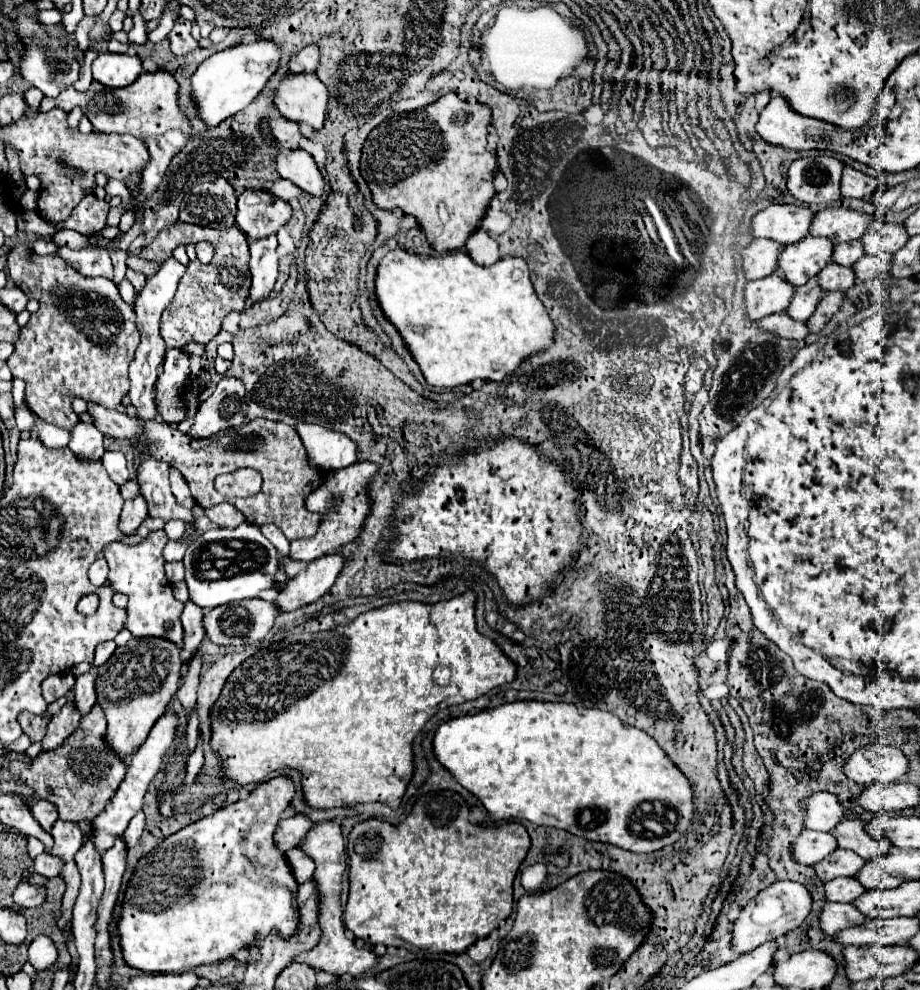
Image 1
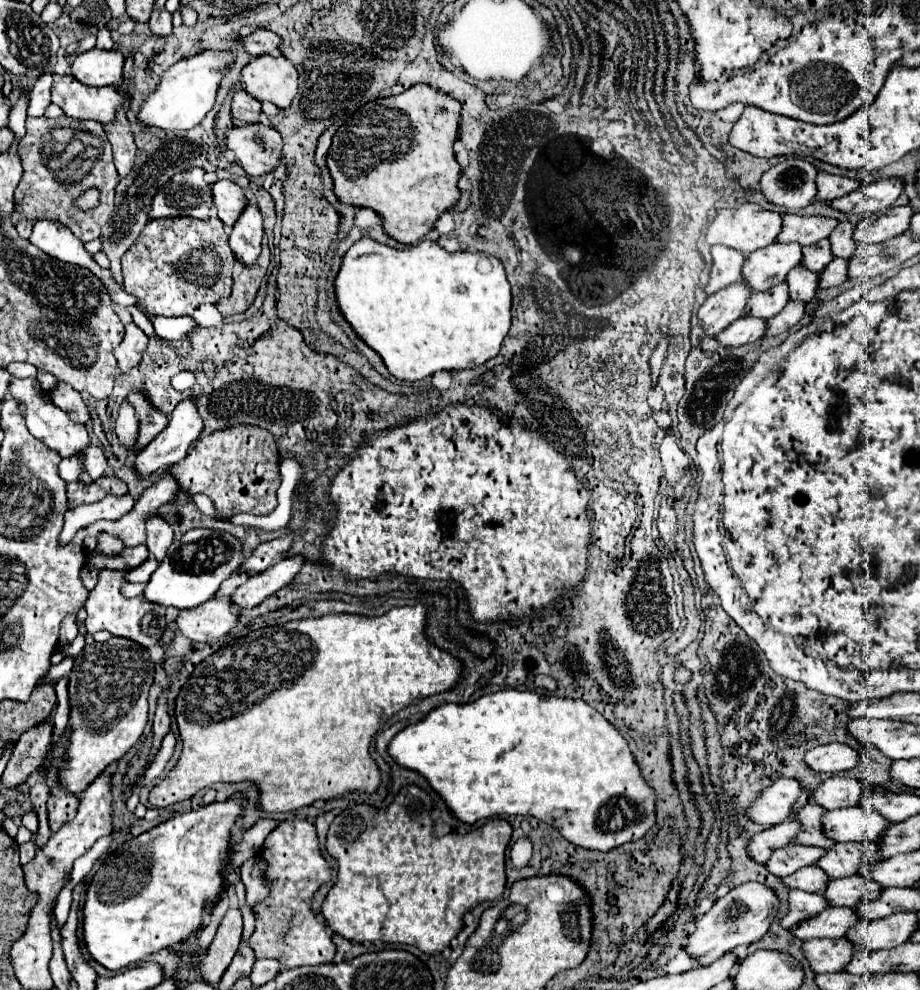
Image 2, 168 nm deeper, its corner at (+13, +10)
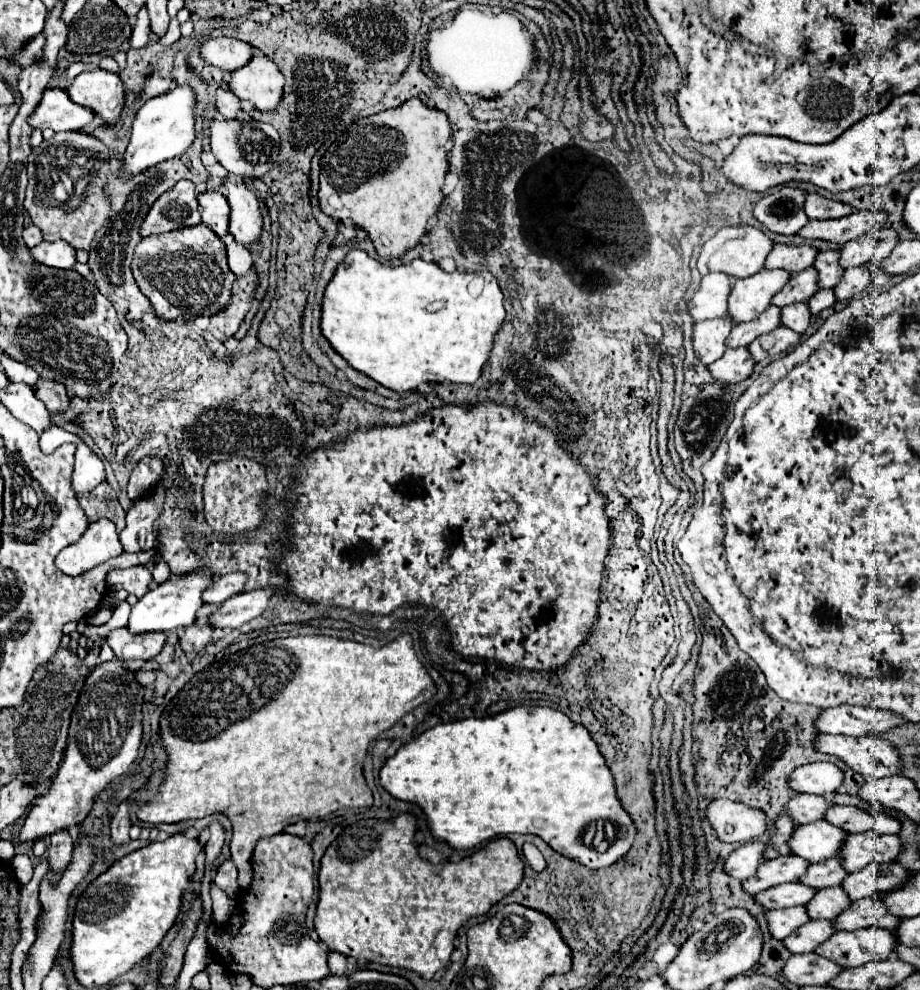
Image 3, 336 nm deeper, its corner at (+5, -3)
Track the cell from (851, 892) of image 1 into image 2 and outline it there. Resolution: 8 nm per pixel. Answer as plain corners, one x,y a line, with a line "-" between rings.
805,866
799,872
793,872
781,880
785,882
787,888
799,888
805,892
823,892
829,882
829,876
821,868

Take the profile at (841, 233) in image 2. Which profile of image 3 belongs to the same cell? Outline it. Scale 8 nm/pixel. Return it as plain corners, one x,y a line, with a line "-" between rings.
821,251
817,255
817,261
813,263
813,267
819,271
819,281
823,289
835,287
841,281
843,267
839,259
841,259
841,251

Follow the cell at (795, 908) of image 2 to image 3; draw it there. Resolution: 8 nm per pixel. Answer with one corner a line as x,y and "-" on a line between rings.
799,905
799,907
789,907
789,909
773,909
773,911
767,911
767,921
769,921
771,935
775,939
783,941
789,933
793,933
801,925
809,923
811,917
807,915
805,907

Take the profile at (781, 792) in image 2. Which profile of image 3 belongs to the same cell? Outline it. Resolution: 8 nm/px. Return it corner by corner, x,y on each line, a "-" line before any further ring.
727,799
711,801
707,807
707,819
717,837
725,843
747,843
769,829
769,819
763,809

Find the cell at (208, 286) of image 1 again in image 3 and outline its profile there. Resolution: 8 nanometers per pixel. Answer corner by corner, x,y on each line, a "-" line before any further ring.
203,223
145,237
135,249
131,269
141,293
151,301
155,315
165,321
215,315
231,301
235,275
227,265
225,243

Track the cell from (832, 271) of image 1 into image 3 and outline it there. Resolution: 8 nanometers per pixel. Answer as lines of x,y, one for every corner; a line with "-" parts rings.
807,301
785,305
781,309
781,321
785,327
791,327
797,333
805,333
805,329
809,327
809,321
811,321
811,311
809,311

